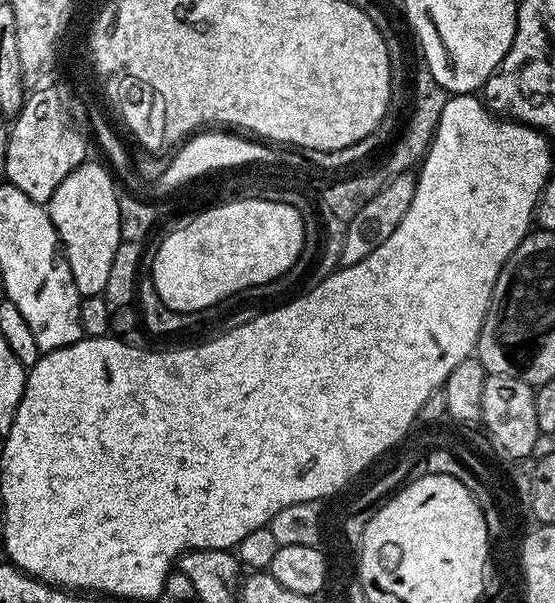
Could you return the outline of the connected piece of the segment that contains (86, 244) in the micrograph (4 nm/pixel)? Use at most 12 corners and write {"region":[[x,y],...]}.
{"region":[[95,159],[46,202],[81,298],[103,294],[120,193]]}

